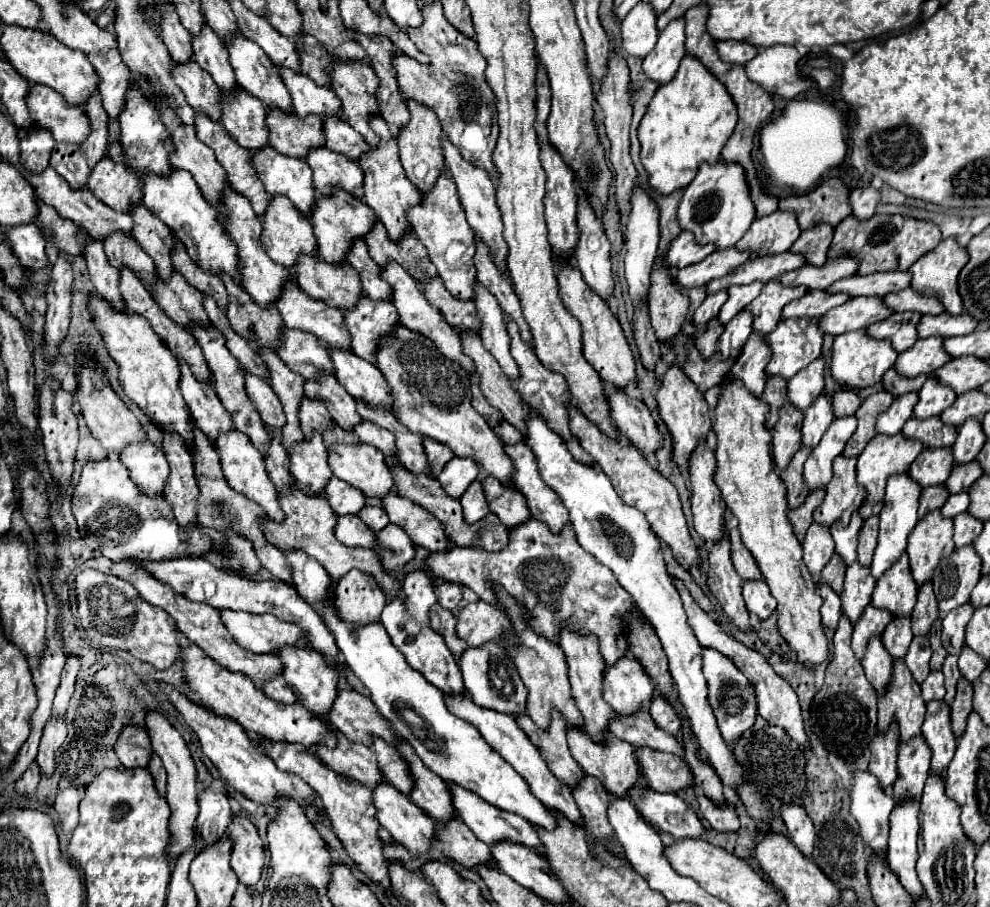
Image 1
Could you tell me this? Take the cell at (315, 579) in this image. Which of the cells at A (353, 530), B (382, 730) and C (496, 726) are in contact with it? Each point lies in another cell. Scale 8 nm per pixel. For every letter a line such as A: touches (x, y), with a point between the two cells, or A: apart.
A: apart
B: touches (383, 717)
C: touches (495, 751)

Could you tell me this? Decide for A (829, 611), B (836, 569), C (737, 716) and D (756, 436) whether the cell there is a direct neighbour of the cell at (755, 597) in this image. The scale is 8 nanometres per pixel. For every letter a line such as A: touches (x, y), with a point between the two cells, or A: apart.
A: apart
B: apart
C: apart
D: touches (770, 593)

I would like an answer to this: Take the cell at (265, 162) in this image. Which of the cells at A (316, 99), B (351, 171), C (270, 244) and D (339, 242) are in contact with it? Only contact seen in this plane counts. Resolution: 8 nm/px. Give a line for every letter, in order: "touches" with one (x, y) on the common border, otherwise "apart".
A: apart
B: touches (311, 175)
C: touches (291, 201)
D: touches (312, 205)

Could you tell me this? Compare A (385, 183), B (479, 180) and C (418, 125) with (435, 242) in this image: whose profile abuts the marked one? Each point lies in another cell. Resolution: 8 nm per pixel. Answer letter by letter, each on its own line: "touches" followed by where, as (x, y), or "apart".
A: touches (408, 208)
B: touches (460, 203)
C: touches (434, 182)

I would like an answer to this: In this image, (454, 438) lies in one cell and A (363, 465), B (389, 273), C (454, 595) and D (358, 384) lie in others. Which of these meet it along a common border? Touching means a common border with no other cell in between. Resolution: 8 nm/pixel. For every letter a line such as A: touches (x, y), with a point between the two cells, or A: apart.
A: apart
B: touches (437, 347)
C: apart
D: touches (387, 383)

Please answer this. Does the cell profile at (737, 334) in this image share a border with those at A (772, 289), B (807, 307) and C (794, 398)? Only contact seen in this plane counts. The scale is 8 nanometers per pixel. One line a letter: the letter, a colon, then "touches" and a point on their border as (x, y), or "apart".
A: touches (752, 319)
B: apart
C: apart

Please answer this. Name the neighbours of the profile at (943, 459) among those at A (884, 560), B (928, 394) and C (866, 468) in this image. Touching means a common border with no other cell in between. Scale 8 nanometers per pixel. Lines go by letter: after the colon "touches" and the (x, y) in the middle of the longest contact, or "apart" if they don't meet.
A: touches (914, 481)
B: apart
C: touches (914, 460)

